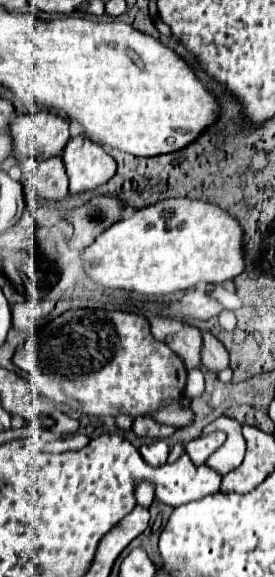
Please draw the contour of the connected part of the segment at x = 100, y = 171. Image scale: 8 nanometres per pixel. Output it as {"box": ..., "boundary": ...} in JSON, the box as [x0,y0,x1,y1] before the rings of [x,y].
{"box":[63,135,115,193],"boundary":[[[85,135],[71,137],[63,149],[69,175],[69,193],[83,193],[107,183],[115,175],[115,159]]]}

